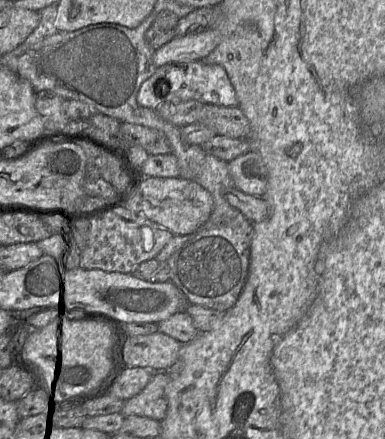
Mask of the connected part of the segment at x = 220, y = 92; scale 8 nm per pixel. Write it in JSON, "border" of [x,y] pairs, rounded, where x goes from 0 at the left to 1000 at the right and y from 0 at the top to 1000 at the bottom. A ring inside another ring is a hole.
{"border":[[[522,137],[494,141],[494,144],[434,146],[434,148],[408,155],[408,169],[421,171],[421,182],[423,182],[423,196],[416,196],[416,210],[431,210],[439,221],[439,232],[426,232],[426,235],[460,237],[460,235],[478,232],[478,230],[506,228],[506,230],[522,232],[527,237],[561,239],[561,241],[577,241],[577,244],[616,244],[618,241],[618,226],[616,226],[610,205],[597,187],[597,180],[584,162],[584,157],[574,148],[535,146]]]}

